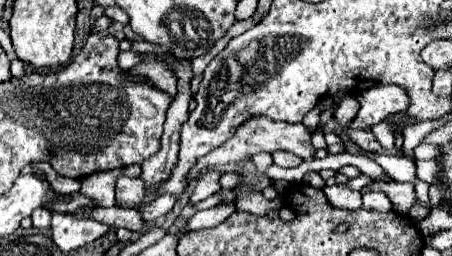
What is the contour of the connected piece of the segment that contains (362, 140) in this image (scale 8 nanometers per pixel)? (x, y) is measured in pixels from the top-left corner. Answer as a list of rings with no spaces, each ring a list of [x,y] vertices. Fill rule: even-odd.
[[[349,130],[347,136],[365,152],[373,152],[373,154],[379,155],[397,155],[398,152],[403,152],[403,149],[399,150],[394,146],[392,149],[381,148],[381,144],[377,142],[377,138],[373,136],[373,132],[355,132],[355,130]]]

